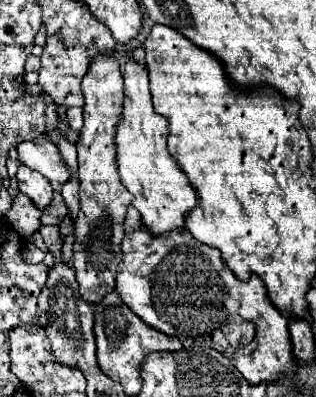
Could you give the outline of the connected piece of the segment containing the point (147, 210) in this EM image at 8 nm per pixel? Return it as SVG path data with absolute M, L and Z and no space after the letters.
M128 59L124 67L124 105L116 129L116 159L124 187L134 195L132 205L140 211L142 223L154 235L184 227L184 215L196 205L196 193L188 183L188 177L166 149L166 135L168 119L158 115L152 107L148 69L146 65Z

